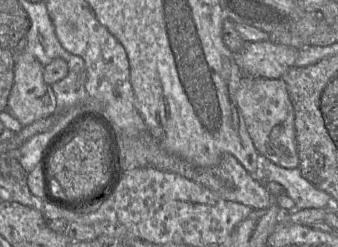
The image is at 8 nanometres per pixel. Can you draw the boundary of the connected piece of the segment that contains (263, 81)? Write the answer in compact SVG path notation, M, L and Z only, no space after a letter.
M243 76L236 102L253 143L261 155L284 168L299 167L295 112L285 82L280 79Z

